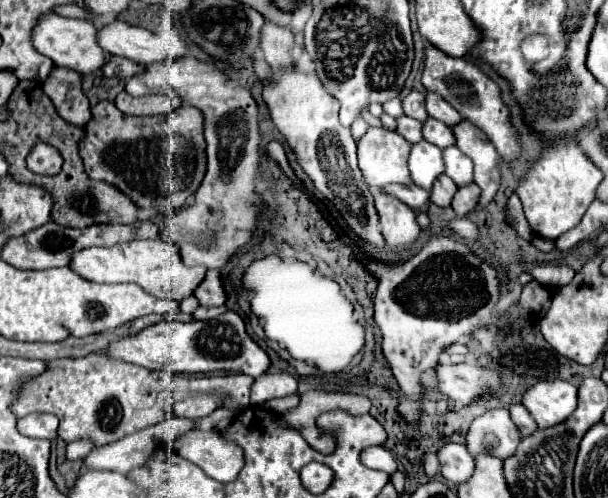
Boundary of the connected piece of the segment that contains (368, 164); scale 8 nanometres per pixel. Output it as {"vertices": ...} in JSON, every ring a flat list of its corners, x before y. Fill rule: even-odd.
{"vertices":[[369,128,359,140,359,168,369,186,411,184,407,158,411,144,387,128]]}

